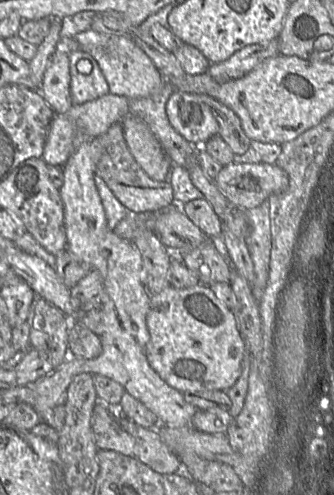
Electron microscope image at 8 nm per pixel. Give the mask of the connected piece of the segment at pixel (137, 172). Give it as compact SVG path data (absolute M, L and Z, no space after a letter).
M122 121L111 125L99 137L102 154L96 164L95 175L106 183L114 196L130 213L157 212L173 203L173 190L166 181L151 179L135 160L124 137Z

